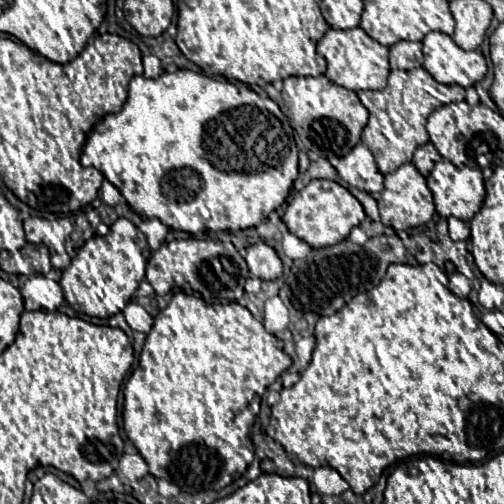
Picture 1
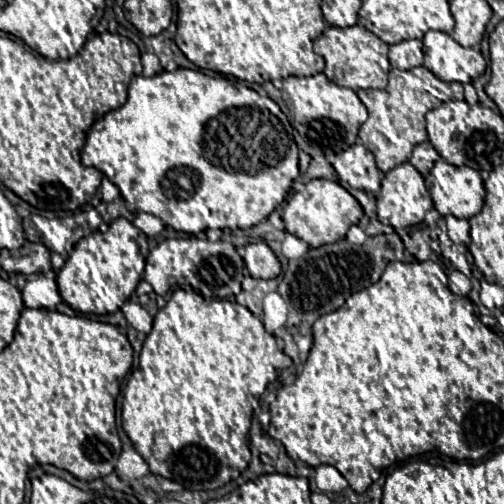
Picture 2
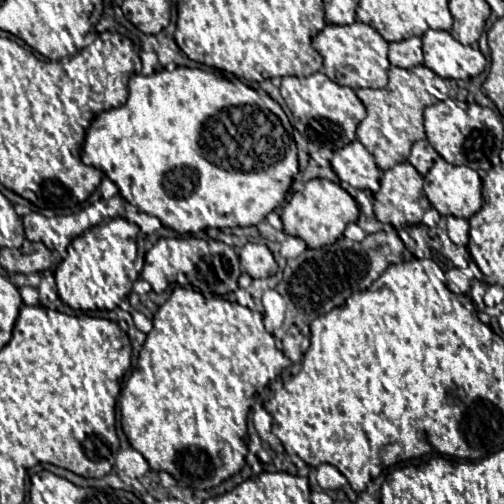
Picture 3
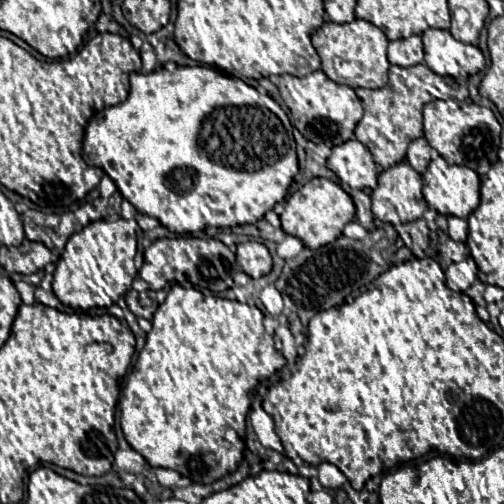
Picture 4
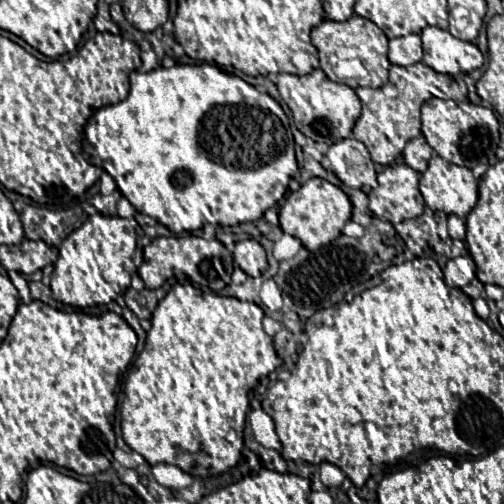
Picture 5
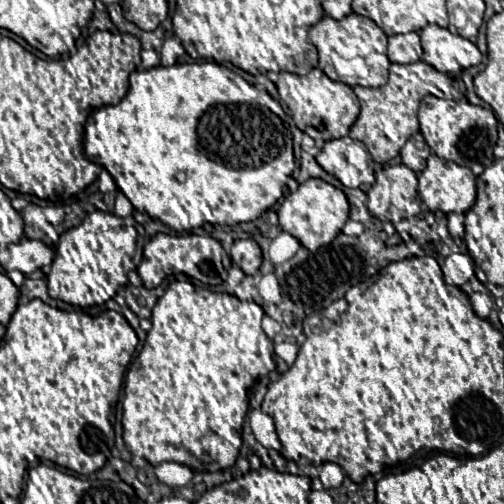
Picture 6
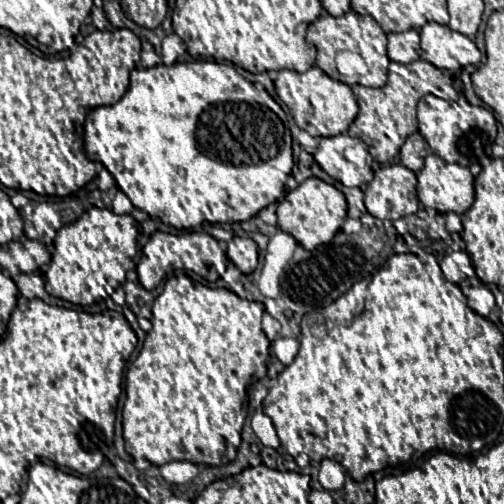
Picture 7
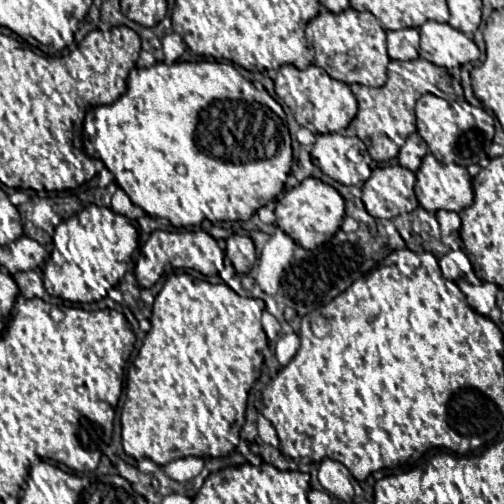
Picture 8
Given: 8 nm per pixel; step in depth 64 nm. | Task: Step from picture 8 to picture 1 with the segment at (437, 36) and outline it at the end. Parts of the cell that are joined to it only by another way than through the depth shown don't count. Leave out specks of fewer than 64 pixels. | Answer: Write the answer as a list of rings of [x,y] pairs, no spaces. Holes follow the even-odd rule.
[[[430,32],[422,40],[424,68],[434,80],[442,84],[458,84],[462,88],[474,86],[486,76],[486,60],[480,52],[462,50],[448,34]]]

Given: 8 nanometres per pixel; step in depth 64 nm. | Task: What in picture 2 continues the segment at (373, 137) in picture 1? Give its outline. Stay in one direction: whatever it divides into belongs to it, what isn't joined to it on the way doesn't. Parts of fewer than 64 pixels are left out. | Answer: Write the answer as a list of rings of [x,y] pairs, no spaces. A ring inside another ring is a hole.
[[[424,66],[412,70],[392,68],[388,86],[384,90],[358,90],[358,98],[368,108],[368,120],[358,134],[360,142],[374,154],[376,166],[382,172],[388,172],[394,166],[408,162],[414,146],[428,138],[424,116],[442,102],[462,100],[462,96],[463,85],[442,82]]]

